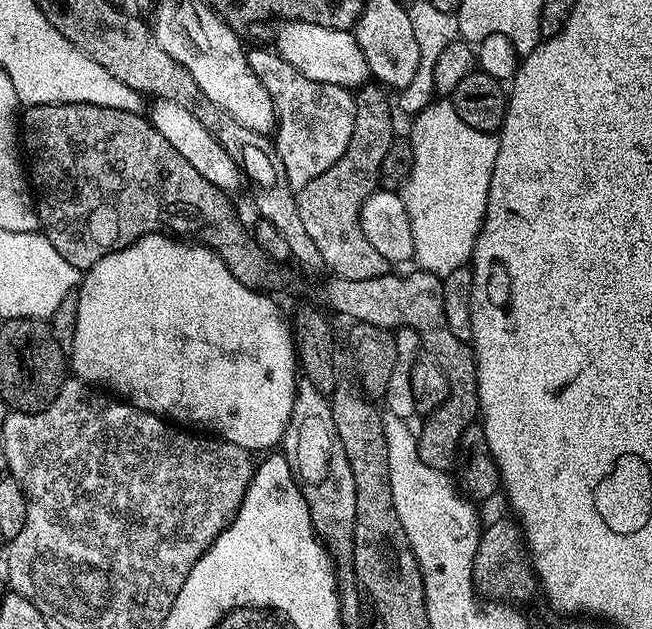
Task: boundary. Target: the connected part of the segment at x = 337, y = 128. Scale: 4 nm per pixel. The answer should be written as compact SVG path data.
M251 49L247 58L250 69L273 99L276 111L274 143L278 158L282 158L288 185L294 190L304 188L306 182L314 182L318 174L326 174L326 170L330 170L330 166L342 158L354 130L355 95L342 86L314 82L298 74L298 70L277 56L275 51Z

